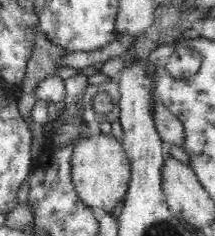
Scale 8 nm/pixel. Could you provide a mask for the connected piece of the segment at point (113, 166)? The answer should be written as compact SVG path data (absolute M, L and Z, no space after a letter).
M112 133L79 139L72 152L71 166L72 181L79 200L89 209L97 207L111 212L126 197L132 168L122 143Z

